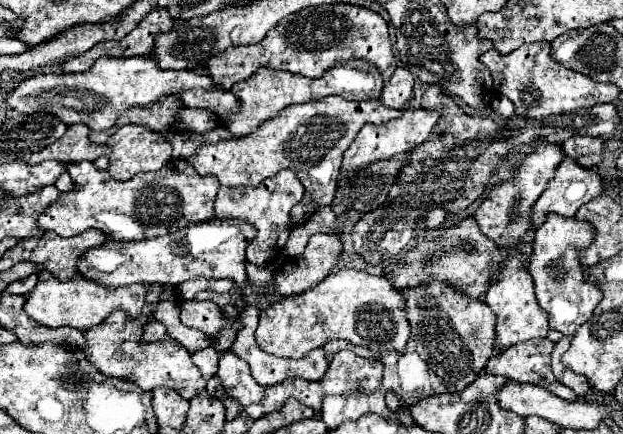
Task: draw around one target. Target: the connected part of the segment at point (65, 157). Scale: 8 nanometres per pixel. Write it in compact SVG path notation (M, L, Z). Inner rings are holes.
M75 124L69 126L57 142L33 154L31 162L37 164L43 160L59 160L63 164L73 164L81 160L95 160L101 154L105 154L105 146L97 146L89 140L89 128L85 124Z

